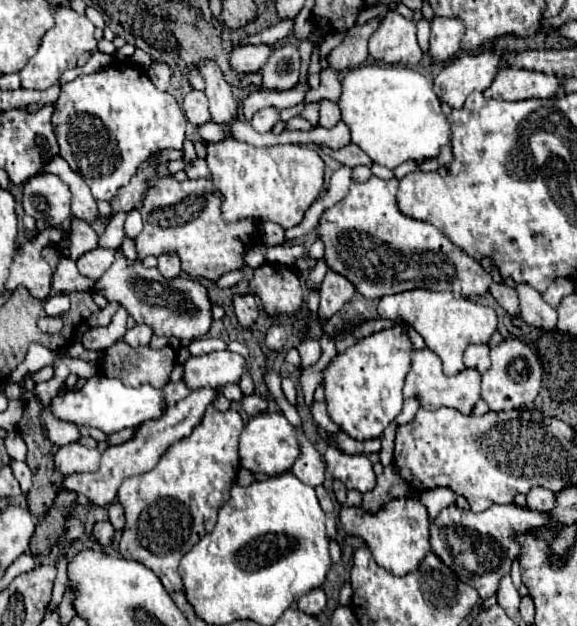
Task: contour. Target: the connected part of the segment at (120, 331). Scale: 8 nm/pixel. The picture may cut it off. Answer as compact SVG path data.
M120 306L118 312L112 316L112 322L104 328L90 328L82 334L82 344L90 350L104 350L110 348L116 340L120 340L126 332L126 318L128 312Z

